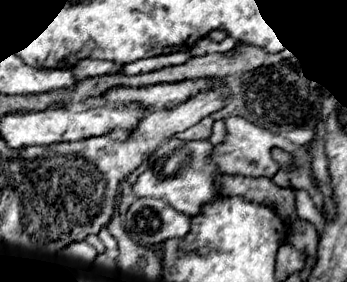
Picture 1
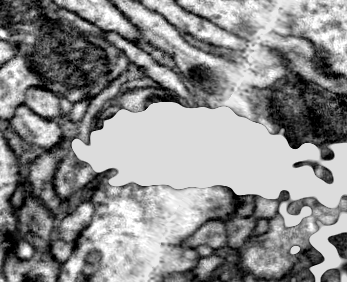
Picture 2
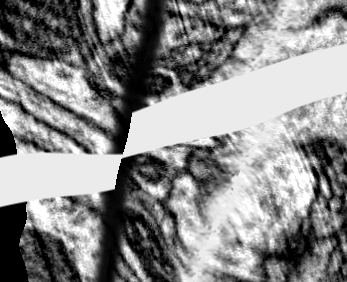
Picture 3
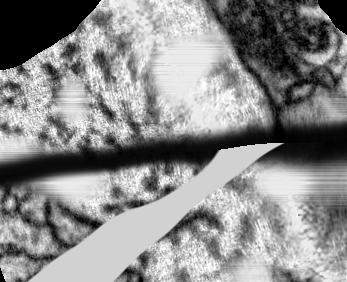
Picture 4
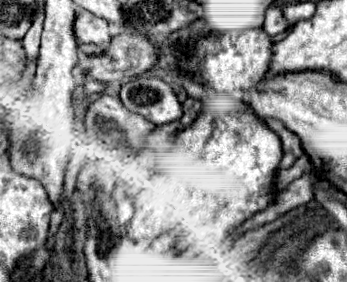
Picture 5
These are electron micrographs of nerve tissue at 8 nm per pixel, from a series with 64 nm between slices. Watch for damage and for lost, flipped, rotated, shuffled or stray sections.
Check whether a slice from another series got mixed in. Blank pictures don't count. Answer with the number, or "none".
4

